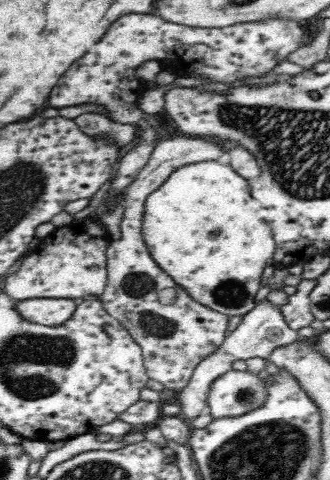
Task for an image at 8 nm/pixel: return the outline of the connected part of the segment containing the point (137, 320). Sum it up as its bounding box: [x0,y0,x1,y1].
[101,135,229,391]

